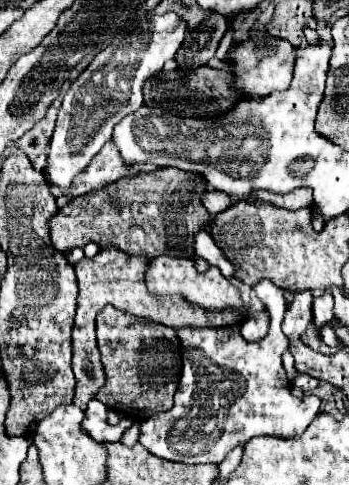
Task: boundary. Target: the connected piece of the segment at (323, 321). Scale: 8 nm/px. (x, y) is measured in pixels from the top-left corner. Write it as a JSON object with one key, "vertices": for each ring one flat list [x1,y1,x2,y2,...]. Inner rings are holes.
{"vertices":[[317,297,313,301,313,327,319,331,323,325,329,325,333,319,333,303,331,297]]}

